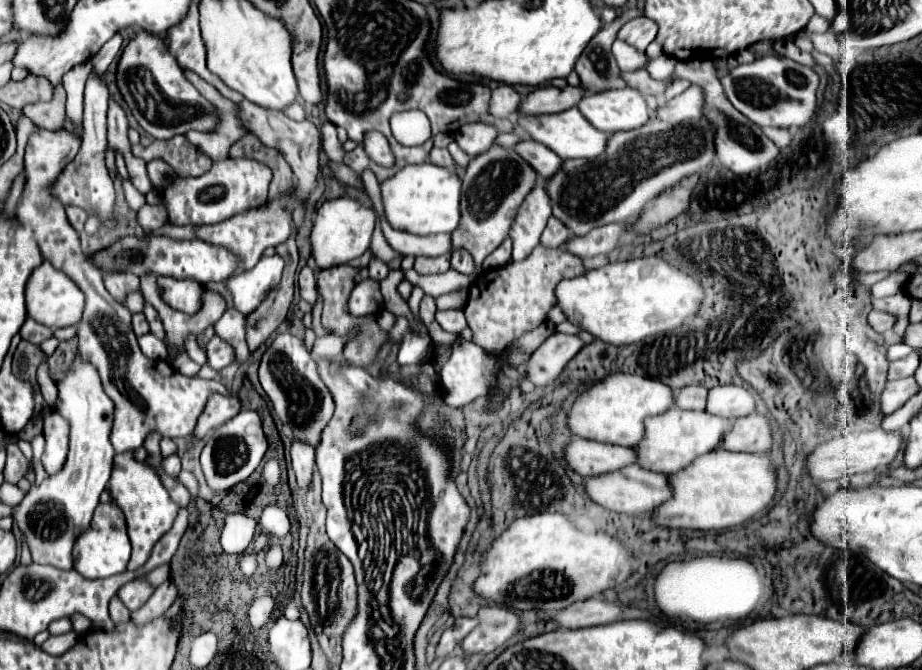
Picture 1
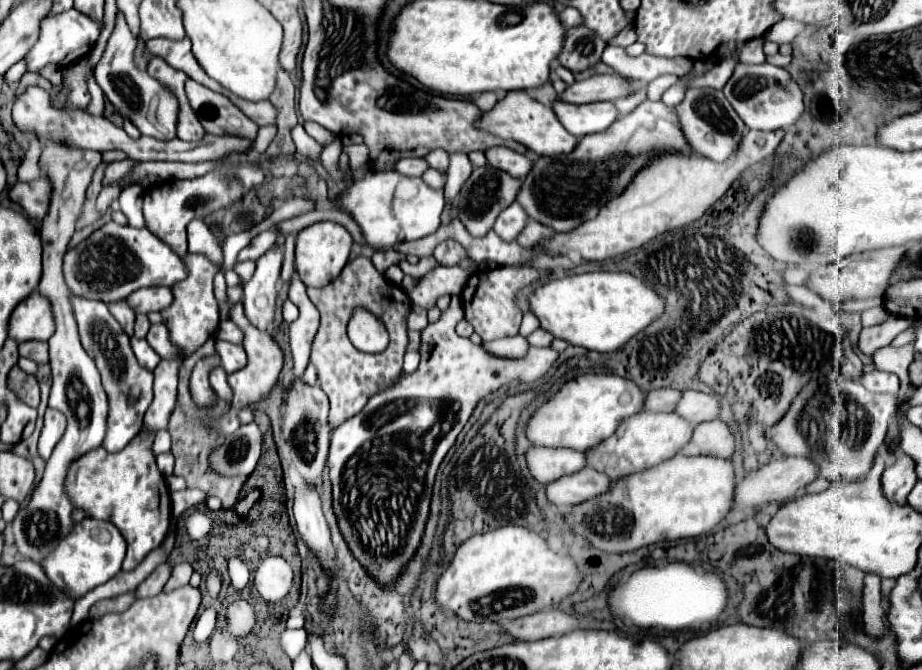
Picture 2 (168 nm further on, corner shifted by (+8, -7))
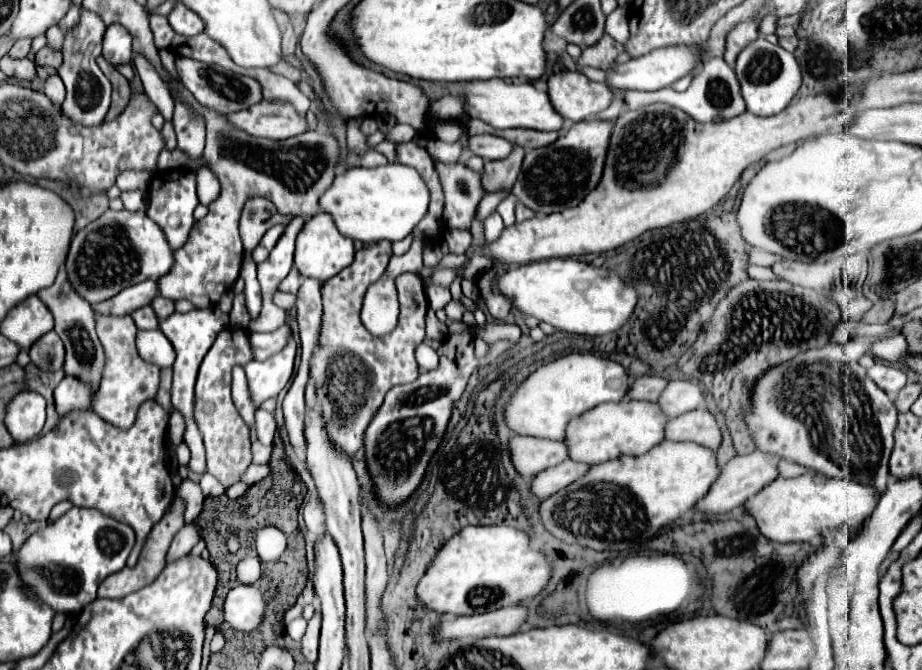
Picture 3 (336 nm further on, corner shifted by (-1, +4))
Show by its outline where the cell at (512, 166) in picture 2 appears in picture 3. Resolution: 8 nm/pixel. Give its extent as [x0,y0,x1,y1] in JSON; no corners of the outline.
[469,136,513,160]

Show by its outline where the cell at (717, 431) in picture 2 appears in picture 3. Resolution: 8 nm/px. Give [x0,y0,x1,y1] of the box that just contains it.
[667,408,723,450]

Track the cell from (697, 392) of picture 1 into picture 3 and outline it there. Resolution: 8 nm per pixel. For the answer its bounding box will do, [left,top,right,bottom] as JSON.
[629,376,669,402]

